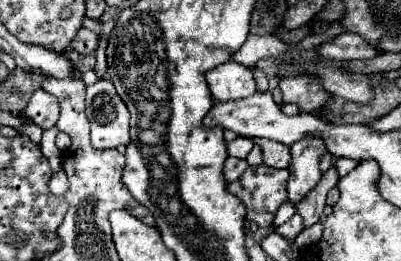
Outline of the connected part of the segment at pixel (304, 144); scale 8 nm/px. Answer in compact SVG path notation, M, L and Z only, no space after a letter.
M306 134L298 142L292 144L292 162L288 166L290 178L288 178L288 200L300 202L322 178L322 172L318 168L320 158L328 152L322 138L316 138L314 134Z

